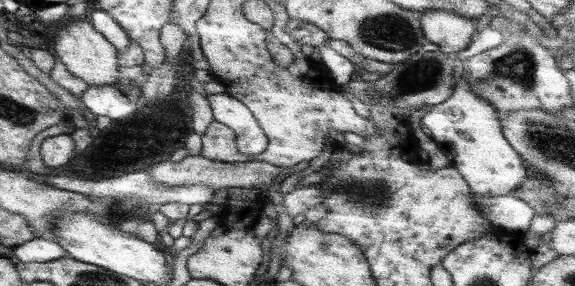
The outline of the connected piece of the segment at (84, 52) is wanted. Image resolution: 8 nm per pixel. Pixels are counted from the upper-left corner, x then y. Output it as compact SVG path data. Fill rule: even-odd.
M76 20L68 25L64 25L57 32L55 38L56 55L66 70L84 80L88 87L104 87L114 85L121 79L118 51L116 47L103 35L97 31L88 20Z

